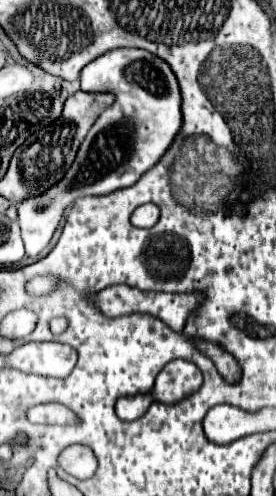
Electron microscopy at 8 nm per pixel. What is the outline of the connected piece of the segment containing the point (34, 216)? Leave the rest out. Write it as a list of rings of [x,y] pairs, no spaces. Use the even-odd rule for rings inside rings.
[[[120,48],[102,54],[80,72],[80,88],[84,92],[114,92],[116,102],[98,116],[62,180],[42,194],[20,200],[18,224],[30,258],[48,246],[66,206],[82,196],[104,196],[136,184],[168,150],[182,124],[178,80],[164,60],[146,50]]]

